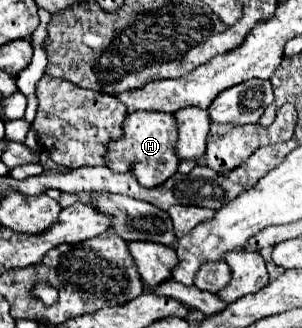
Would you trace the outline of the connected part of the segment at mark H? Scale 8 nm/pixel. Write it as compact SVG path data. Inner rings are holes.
M137 110L127 116L123 124L123 136L119 140L113 140L107 150L107 166L115 172L133 172L139 184L145 188L153 188L157 184L163 184L169 176L173 176L179 168L179 158L175 154L179 130L177 120L173 114L163 112L143 112Z

